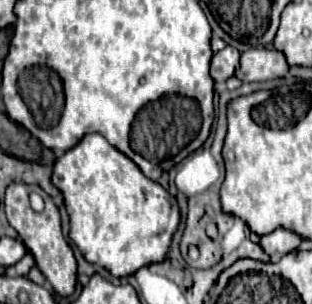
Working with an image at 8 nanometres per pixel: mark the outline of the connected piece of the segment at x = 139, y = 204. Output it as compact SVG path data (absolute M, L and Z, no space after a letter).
M90 133L80 139L76 147L66 151L54 163L52 183L64 195L64 203L70 215L70 239L84 253L86 261L108 269L114 277L132 275L144 265L164 261L170 249L170 239L180 223L180 211L174 207L174 197L156 181L148 179L138 165L122 151L112 147L100 133Z

